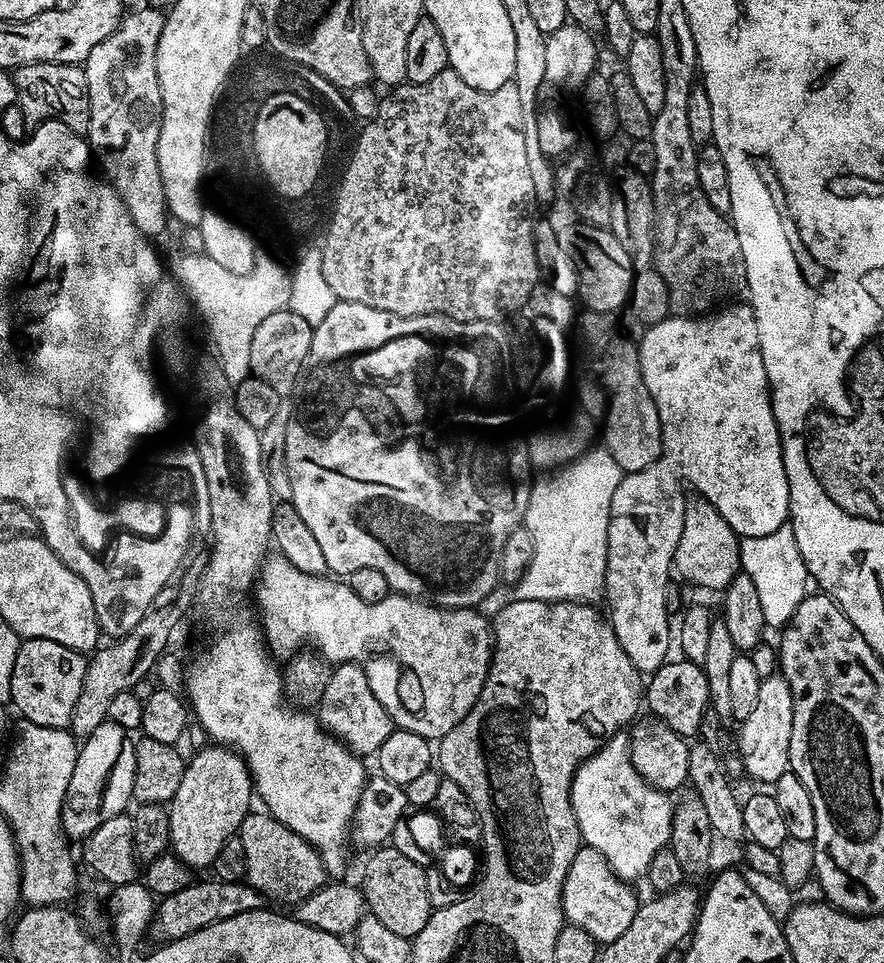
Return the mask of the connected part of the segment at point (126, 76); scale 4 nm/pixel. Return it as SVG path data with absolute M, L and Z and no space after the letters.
M151 6L137 12L129 11L114 34L90 50L86 61L90 94L90 126L86 133L88 147L99 171L130 210L134 226L149 238L162 235L170 223L166 190L158 164L162 94L158 86L156 55L165 19L161 9Z

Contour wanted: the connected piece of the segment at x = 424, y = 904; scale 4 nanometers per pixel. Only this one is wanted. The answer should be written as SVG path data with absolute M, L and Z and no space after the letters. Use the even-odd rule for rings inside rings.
M381 846L371 853L368 865L364 868L362 891L367 911L382 926L394 930L394 934L414 937L420 933L422 926L432 917L434 901L426 890L428 873L420 860L406 858L394 846Z

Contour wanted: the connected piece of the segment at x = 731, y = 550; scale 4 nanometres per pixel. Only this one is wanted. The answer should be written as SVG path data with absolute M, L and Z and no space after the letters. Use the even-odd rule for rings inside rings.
M692 494L684 501L686 514L682 522L682 538L678 538L678 550L674 561L679 579L694 583L700 590L717 588L723 590L742 571L740 566L741 537L729 526L726 518L714 510L703 496Z

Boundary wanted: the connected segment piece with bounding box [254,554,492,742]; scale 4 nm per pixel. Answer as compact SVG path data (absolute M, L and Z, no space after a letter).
M279 554L269 555L260 565L255 592L256 604L260 607L258 624L273 657L291 658L309 648L333 665L362 666L366 682L370 682L370 690L374 690L374 698L382 702L397 729L418 734L429 742L438 742L470 714L478 694L482 694L488 662L492 658L492 630L486 616L484 620L483 611L438 608L399 594L389 594L382 602L362 602L343 579L304 572Z

